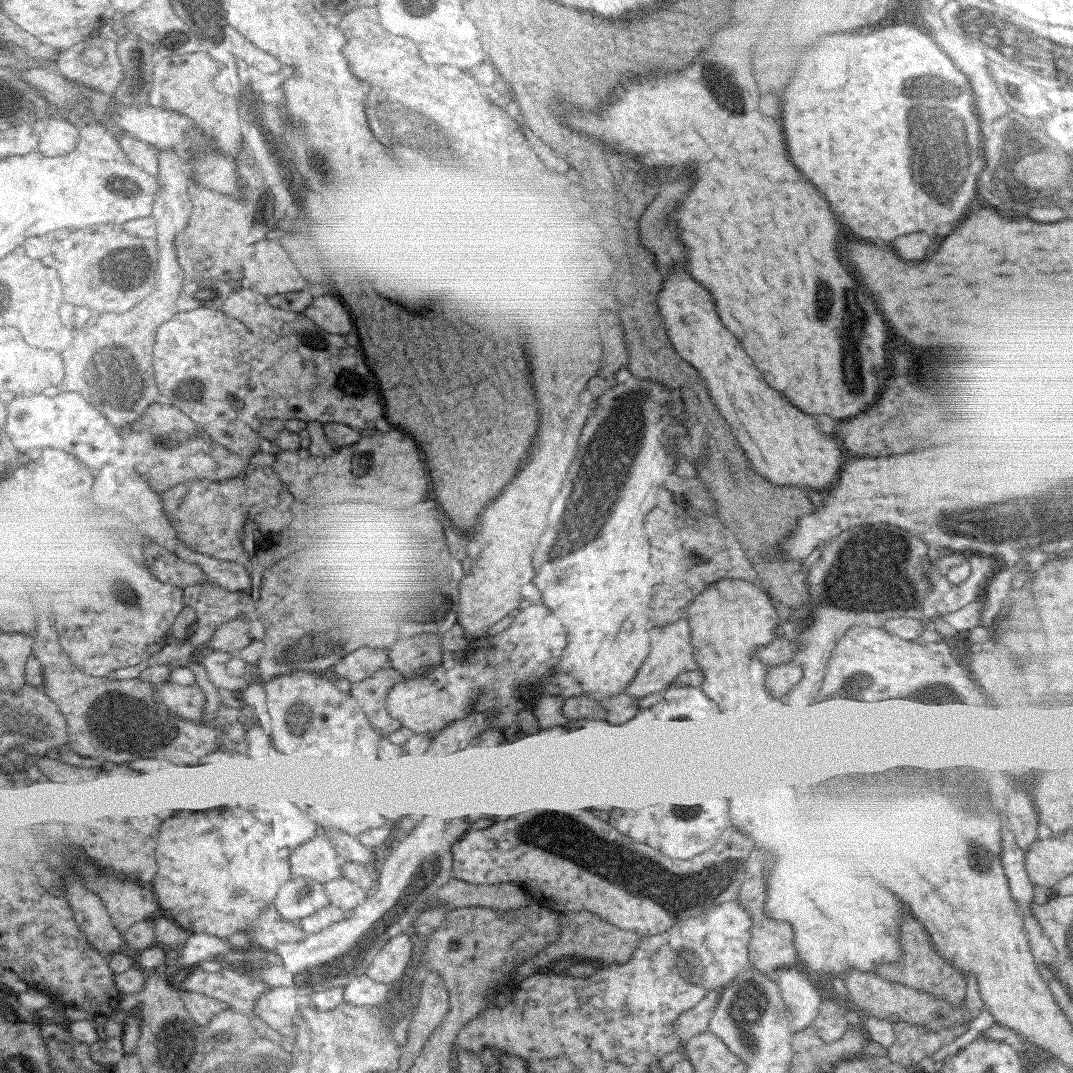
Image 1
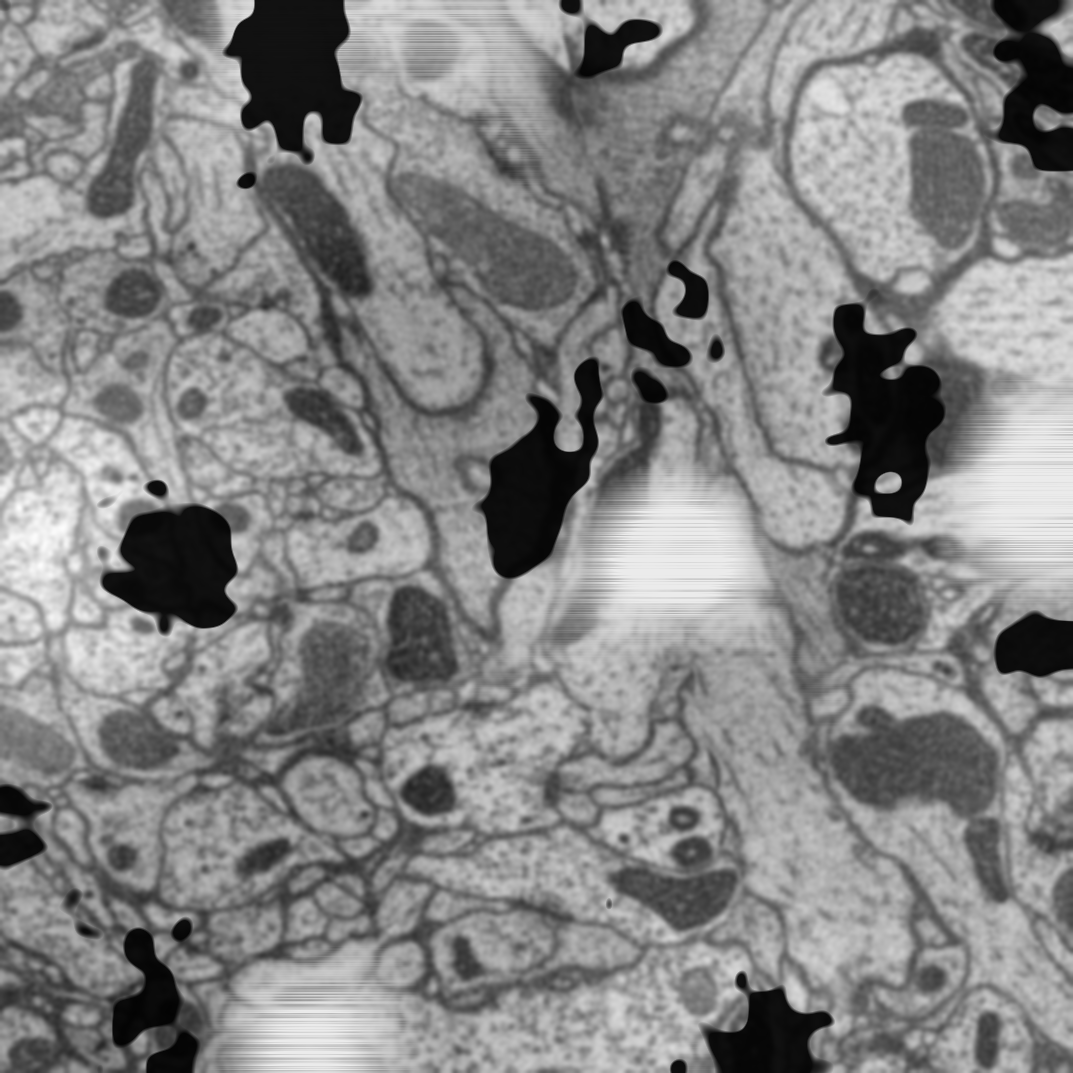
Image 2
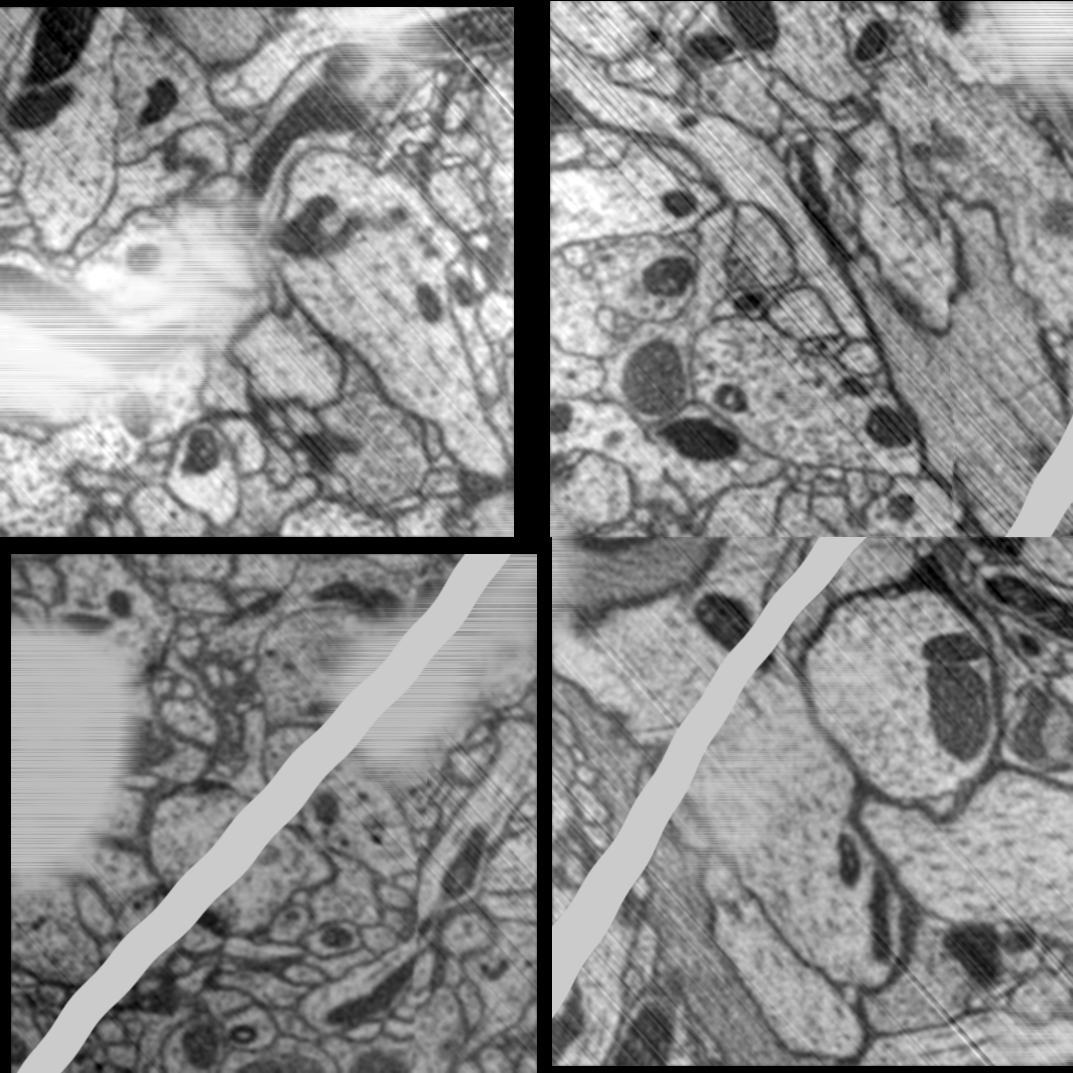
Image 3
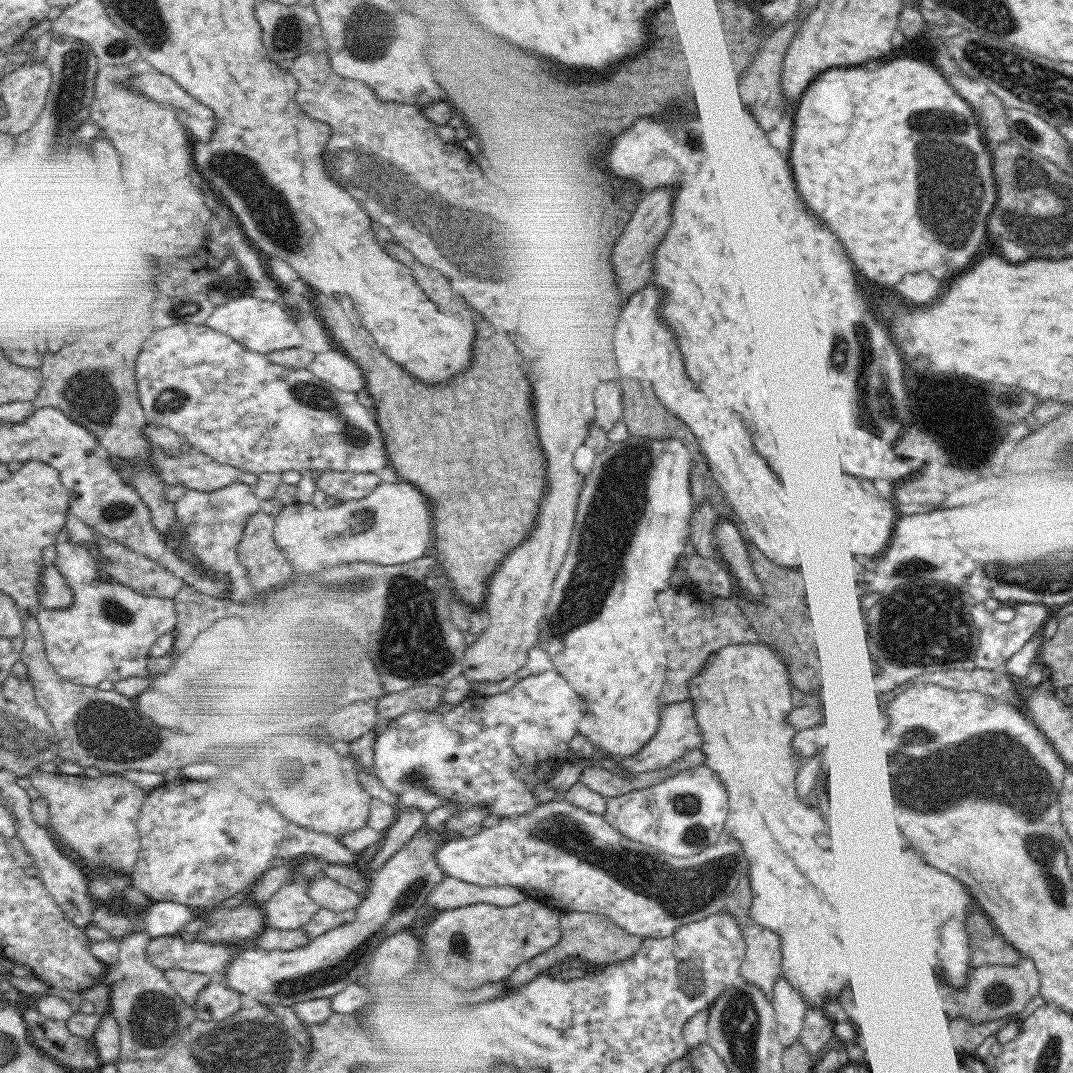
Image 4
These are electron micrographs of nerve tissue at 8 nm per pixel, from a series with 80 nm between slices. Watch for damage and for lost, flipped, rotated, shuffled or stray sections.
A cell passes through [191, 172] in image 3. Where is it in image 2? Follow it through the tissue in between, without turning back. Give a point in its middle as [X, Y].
[670, 748]

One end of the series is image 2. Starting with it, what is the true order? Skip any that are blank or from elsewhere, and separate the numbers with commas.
2, 4, 1, 3

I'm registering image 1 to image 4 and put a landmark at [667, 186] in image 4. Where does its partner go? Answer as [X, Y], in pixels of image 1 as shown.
[705, 148]

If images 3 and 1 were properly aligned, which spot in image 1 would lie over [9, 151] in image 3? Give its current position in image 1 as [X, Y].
[543, 619]

